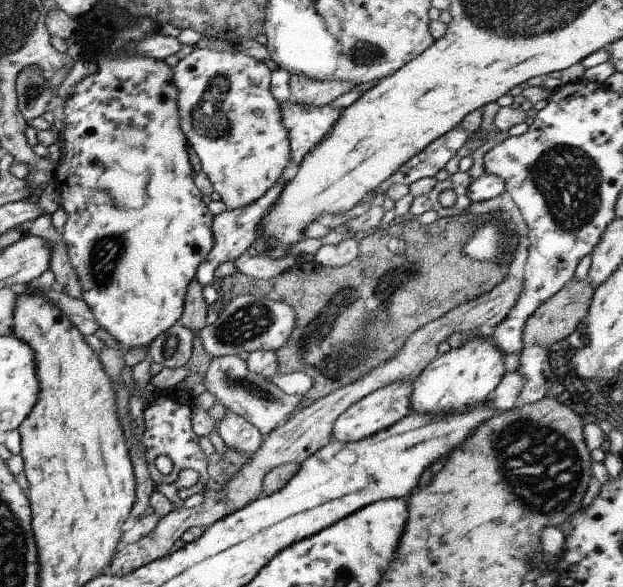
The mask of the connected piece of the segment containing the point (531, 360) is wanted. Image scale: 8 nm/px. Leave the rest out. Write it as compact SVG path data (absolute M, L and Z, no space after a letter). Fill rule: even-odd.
M540 346L524 347L520 353L517 370L524 383L519 391L516 405L522 406L541 400L549 390L553 374L548 363L547 348Z

